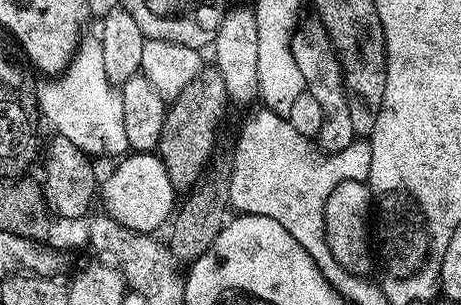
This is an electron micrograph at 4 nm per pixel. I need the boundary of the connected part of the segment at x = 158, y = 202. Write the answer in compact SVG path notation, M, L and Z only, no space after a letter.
M149 152L127 154L101 184L101 200L106 215L113 217L121 226L134 232L158 233L158 228L172 219L177 208L177 189L169 178L165 166L158 155Z

